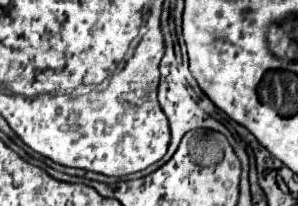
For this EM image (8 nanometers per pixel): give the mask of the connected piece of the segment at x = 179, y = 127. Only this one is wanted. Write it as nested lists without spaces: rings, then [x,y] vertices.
[[[166,37],[166,55],[162,59],[162,67],[164,69],[164,77],[162,77],[162,83],[160,83],[160,91],[158,91],[158,99],[160,99],[160,107],[162,111],[166,113],[168,121],[170,121],[170,129],[172,129],[172,141],[170,141],[170,147],[168,147],[168,155],[164,157],[164,161],[168,161],[172,157],[172,153],[176,151],[178,143],[182,141],[182,137],[188,133],[188,131],[194,131],[194,129],[206,129],[206,119],[210,117],[206,111],[202,111],[198,107],[198,103],[194,101],[192,93],[200,93],[196,83],[190,79],[190,75],[184,75],[178,67],[178,61],[176,61],[176,55],[174,55],[174,49],[172,49],[172,37]]]

